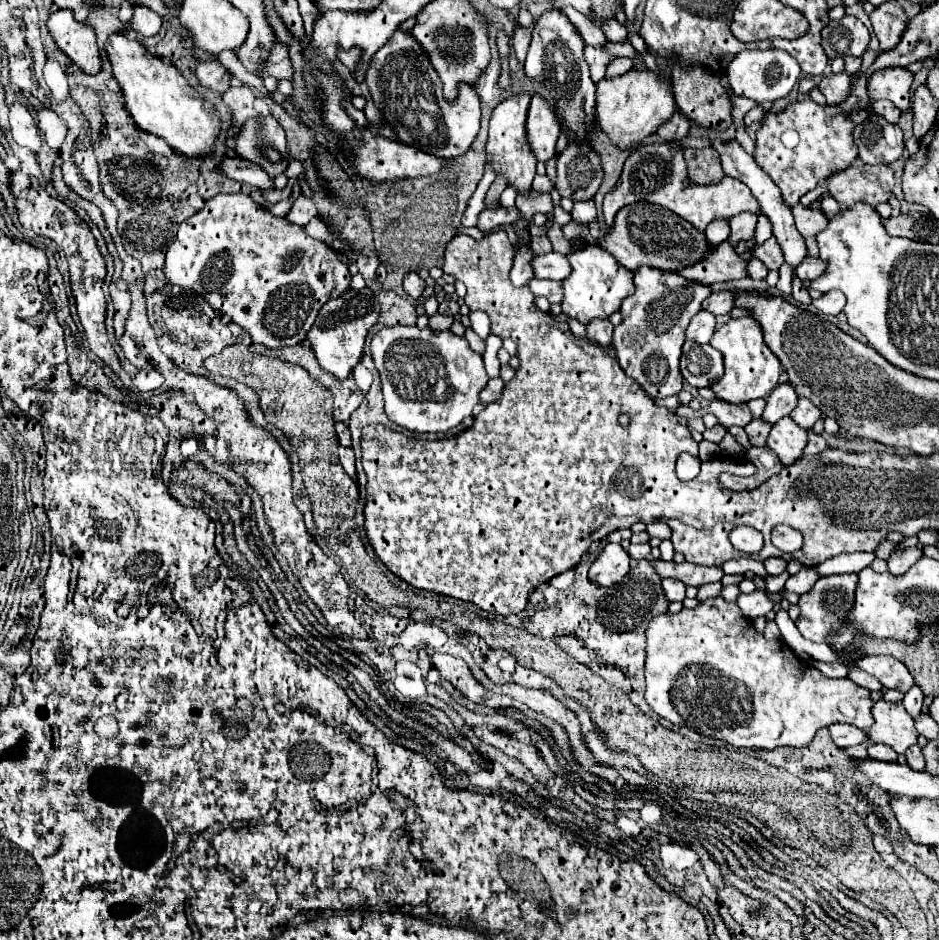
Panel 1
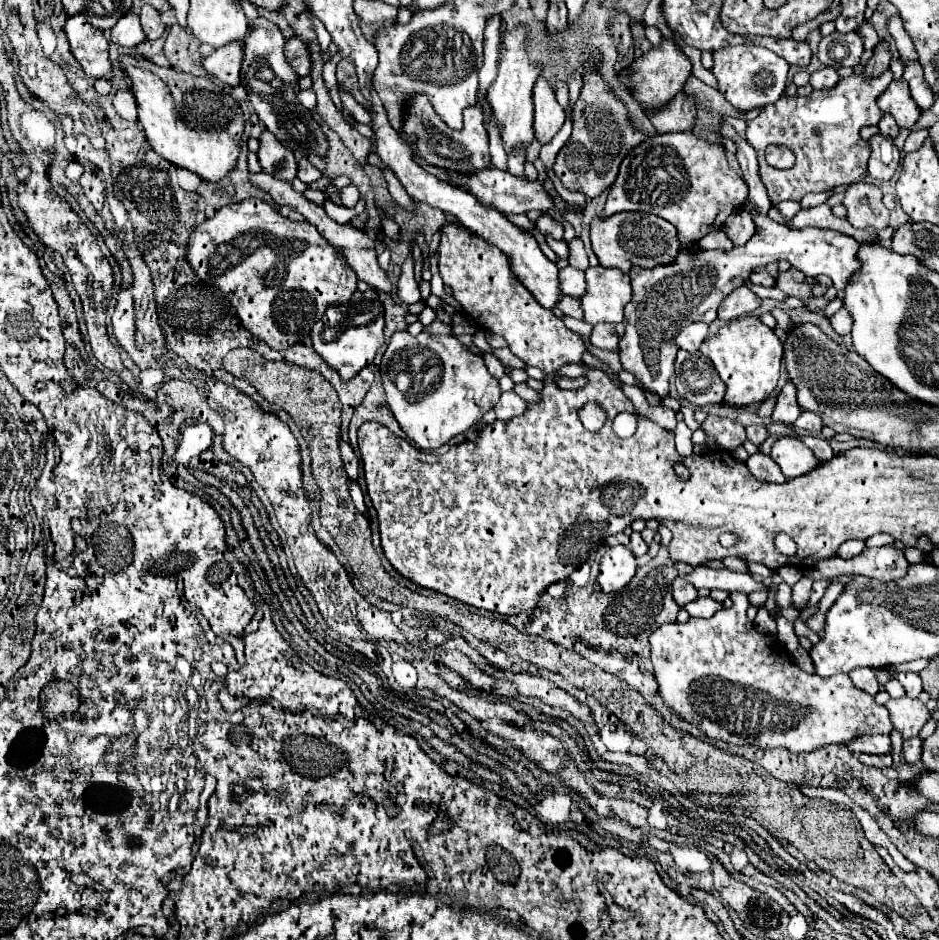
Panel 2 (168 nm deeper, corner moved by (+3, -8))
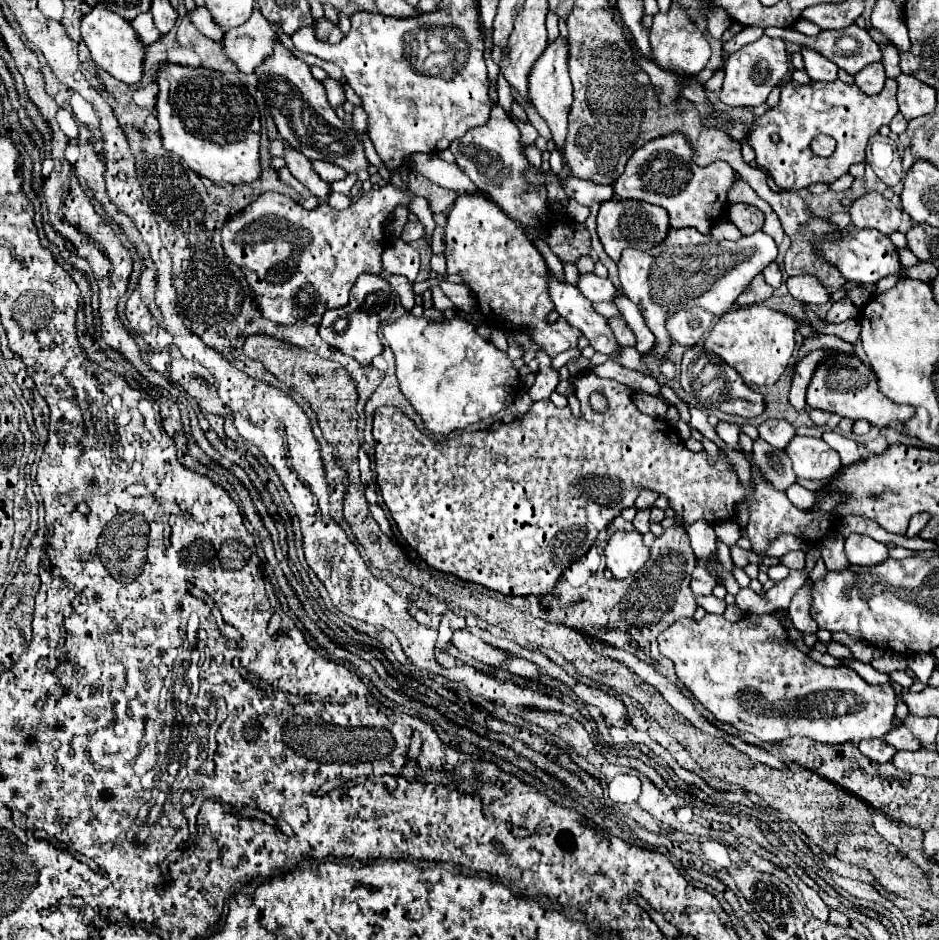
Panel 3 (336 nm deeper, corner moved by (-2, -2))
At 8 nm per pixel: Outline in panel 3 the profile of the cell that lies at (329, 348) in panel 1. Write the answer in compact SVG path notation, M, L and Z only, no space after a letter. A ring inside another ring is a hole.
M361 275L357 279L357 283L351 289L351 299L349 305L341 307L341 309L333 309L329 313L323 315L323 321L319 325L319 335L323 337L323 341L327 341L331 347L339 349L345 355L351 355L353 359L357 359L359 363L367 365L373 361L373 357L377 357L379 353L383 353L383 345L379 341L379 325L385 317L391 315L393 311L393 291L387 283L387 279L379 277L379 275ZM345 319L345 327L341 331L335 329L337 321Z

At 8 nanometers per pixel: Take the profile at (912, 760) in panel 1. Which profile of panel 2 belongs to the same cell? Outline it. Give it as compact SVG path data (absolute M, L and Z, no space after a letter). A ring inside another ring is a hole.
M918 737L904 741L904 761L906 763L920 761L920 745L922 745L922 739L918 739Z

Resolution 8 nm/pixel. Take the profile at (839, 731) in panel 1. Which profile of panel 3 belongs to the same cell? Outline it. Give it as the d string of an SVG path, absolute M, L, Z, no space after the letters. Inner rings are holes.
M905 725L889 731L885 735L885 739L895 749L907 749L907 751L919 751L921 749L921 741L917 741L917 737L913 737L913 733L909 733L909 729L905 729Z

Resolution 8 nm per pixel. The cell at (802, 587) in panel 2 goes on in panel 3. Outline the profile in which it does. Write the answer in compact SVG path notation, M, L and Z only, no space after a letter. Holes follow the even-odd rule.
M809 581L795 593L791 607L789 607L789 617L793 621L793 625L803 631L803 633L817 633L817 623L809 617L809 599L807 599L807 587Z

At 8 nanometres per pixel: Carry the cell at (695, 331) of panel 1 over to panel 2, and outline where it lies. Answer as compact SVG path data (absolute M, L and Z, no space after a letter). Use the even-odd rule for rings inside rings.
M690 323L688 327L684 327L684 329L678 333L676 343L678 343L680 349L698 351L706 337L708 337L708 325L706 325L706 323Z

